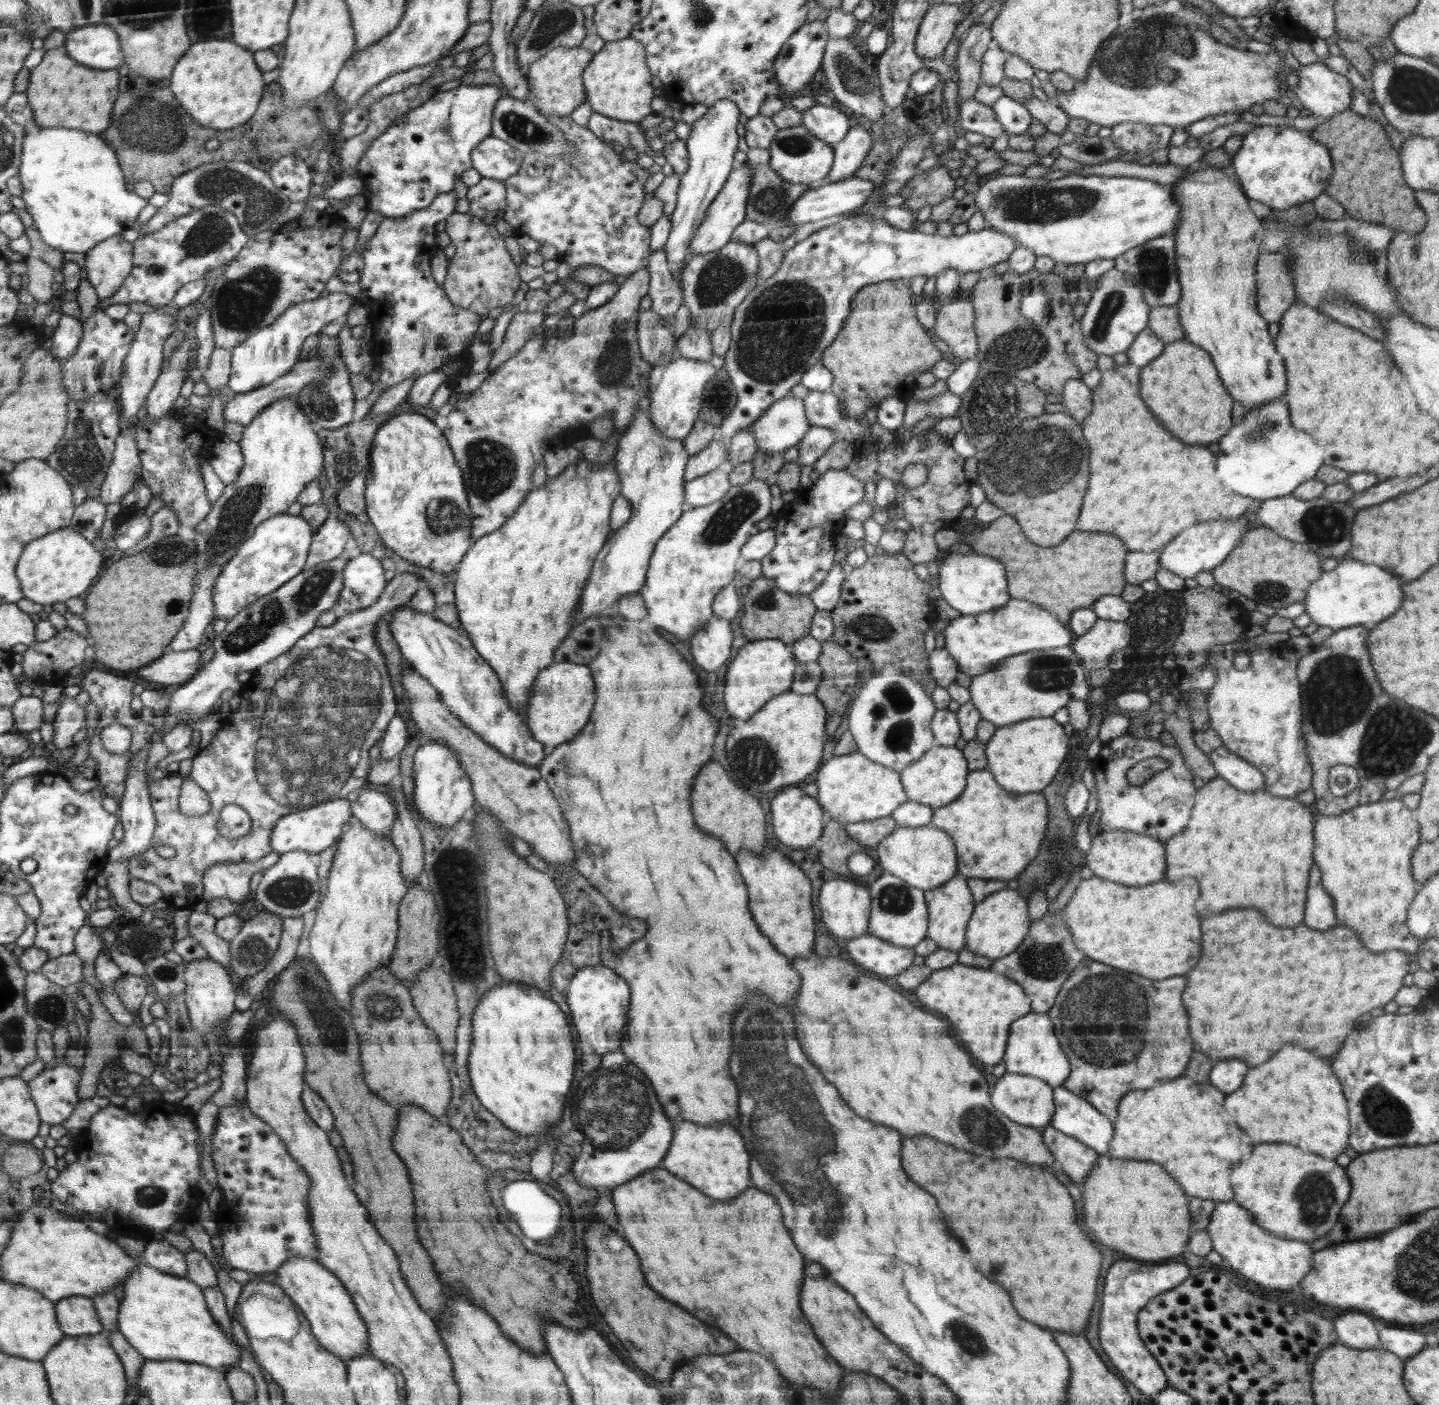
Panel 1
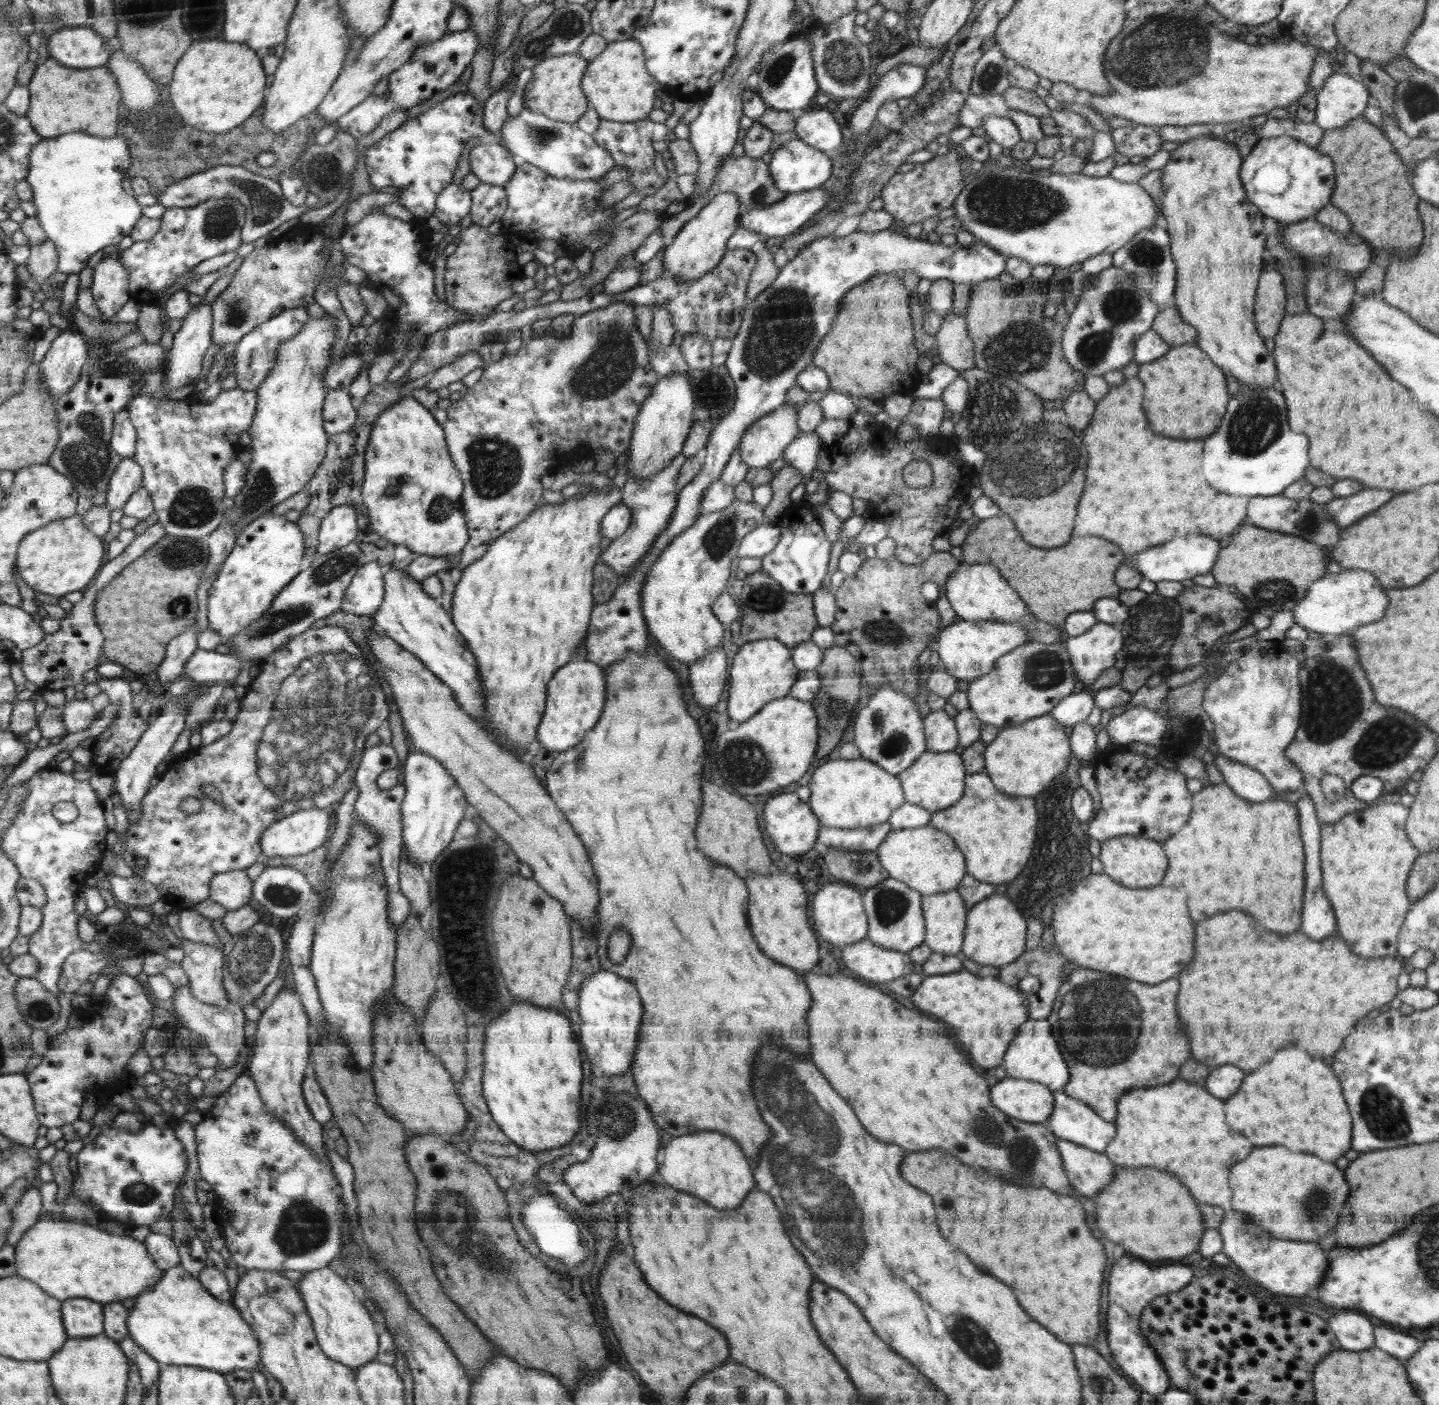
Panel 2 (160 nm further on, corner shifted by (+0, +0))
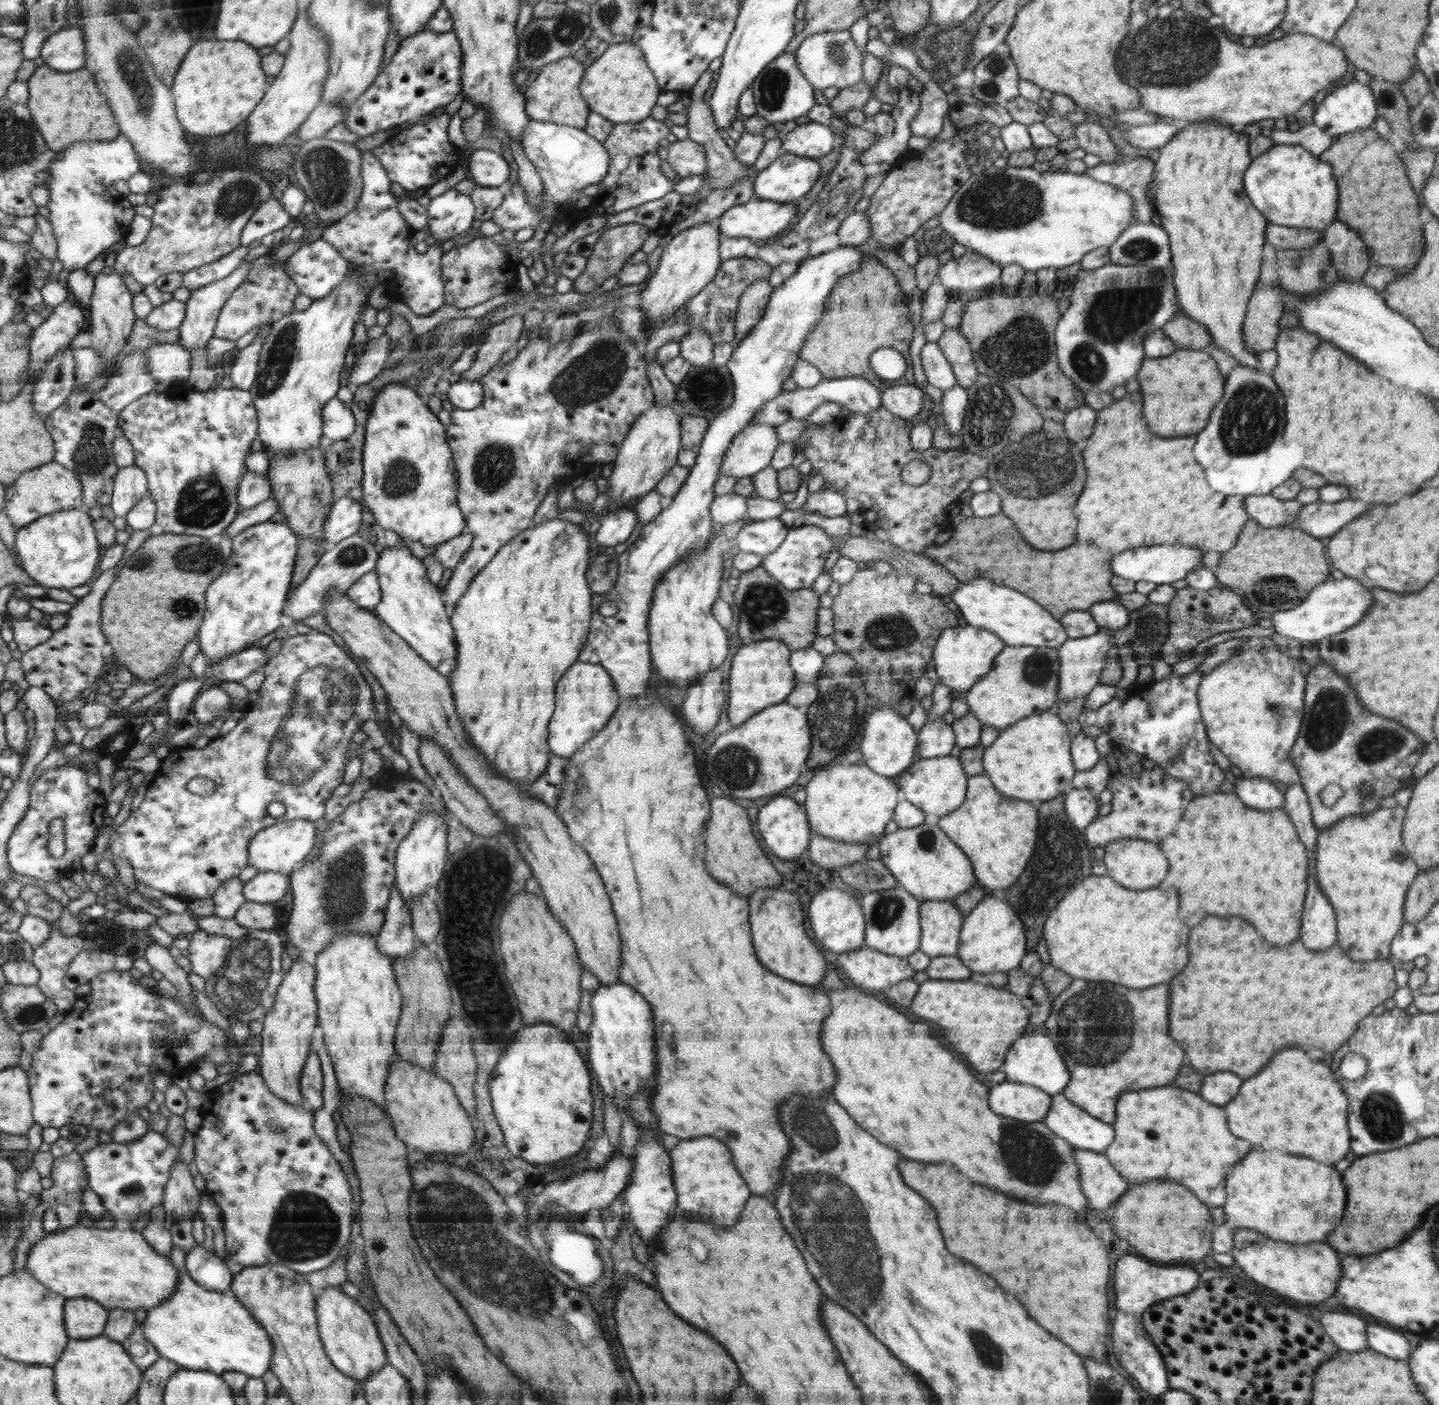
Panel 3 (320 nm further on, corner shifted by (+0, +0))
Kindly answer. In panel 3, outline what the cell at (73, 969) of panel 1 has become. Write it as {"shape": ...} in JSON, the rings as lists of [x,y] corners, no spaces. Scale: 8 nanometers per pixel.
{"shape":[[[86,952],[79,953],[67,970],[63,981],[68,990],[75,990],[78,986],[86,984],[102,971],[129,971],[132,968],[132,958],[112,954],[112,952]]]}

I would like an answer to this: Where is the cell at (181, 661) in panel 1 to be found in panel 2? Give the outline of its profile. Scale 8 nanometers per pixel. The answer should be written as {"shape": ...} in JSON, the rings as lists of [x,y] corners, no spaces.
{"shape":[[[198,648],[185,664],[183,677],[196,683],[233,681],[240,674],[243,662],[231,654],[219,654]]]}

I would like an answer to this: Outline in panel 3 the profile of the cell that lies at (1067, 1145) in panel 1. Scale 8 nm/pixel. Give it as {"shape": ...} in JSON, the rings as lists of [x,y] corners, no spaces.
{"shape":[[[1073,1149],[1074,1158],[1077,1167],[1080,1169],[1080,1184],[1082,1192],[1086,1196],[1087,1204],[1096,1210],[1112,1210],[1113,1204],[1128,1190],[1126,1180],[1120,1176],[1120,1173],[1109,1163],[1108,1157],[1102,1153],[1091,1150]]]}

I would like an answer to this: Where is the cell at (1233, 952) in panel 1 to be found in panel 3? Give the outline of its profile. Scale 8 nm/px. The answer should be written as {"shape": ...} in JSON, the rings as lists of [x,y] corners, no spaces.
{"shape":[[[1236,916],[1204,918],[1190,930],[1188,952],[1188,966],[1168,984],[1168,1034],[1184,1048],[1190,1066],[1204,1076],[1230,1070],[1250,1078],[1276,1052],[1294,1046],[1306,1050],[1312,1060],[1334,1054],[1354,1034],[1359,1022],[1398,987],[1394,972],[1399,965],[1391,958],[1355,961],[1340,946],[1312,952],[1300,942],[1276,948]]]}

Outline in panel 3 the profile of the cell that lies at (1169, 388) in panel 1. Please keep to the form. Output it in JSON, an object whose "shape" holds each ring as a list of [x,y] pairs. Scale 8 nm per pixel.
{"shape":[[[1175,350],[1168,358],[1144,360],[1137,374],[1148,428],[1158,436],[1198,434],[1208,424],[1210,412],[1222,398],[1226,382],[1209,352],[1200,350]]]}

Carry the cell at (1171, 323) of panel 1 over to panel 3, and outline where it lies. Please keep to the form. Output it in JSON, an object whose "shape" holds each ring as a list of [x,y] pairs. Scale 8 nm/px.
{"shape":[[[1180,310],[1160,329],[1173,342],[1176,351],[1207,351],[1212,346],[1209,330],[1203,324],[1182,314]]]}

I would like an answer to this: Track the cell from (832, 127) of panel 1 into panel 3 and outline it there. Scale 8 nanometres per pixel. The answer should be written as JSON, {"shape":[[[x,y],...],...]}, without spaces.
{"shape":[[[810,122],[806,125],[800,124],[800,126],[790,126],[785,132],[787,136],[781,142],[780,153],[798,154],[806,158],[818,159],[826,156],[834,148],[834,134],[832,134],[832,130],[826,128],[825,125],[816,124],[816,122]]]}

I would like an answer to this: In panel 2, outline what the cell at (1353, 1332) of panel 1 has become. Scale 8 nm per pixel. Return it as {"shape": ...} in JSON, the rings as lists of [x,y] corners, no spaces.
{"shape":[[[1356,1311],[1342,1312],[1334,1318],[1326,1318],[1330,1330],[1335,1334],[1341,1348],[1350,1351],[1363,1351],[1374,1348],[1372,1322]]]}

